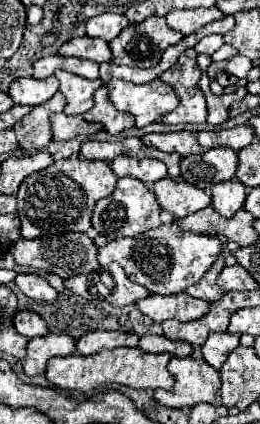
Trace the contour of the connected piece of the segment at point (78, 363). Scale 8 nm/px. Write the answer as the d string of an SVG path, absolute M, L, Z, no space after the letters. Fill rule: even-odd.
M118 347L118 349L104 349L96 355L82 357L82 355L72 355L72 357L52 357L48 361L46 369L46 379L56 385L58 389L78 389L82 393L88 393L100 385L106 383L120 383L128 385L134 389L170 389L174 379L172 373L168 371L168 361L170 355L164 353L144 353L138 347Z

